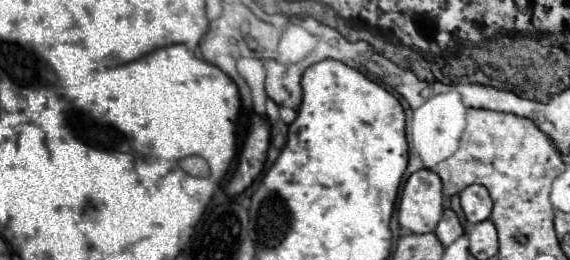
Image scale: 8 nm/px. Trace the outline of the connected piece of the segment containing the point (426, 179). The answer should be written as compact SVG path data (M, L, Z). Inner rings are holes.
M423 168L409 176L399 202L399 224L415 234L435 232L443 216L443 182Z

